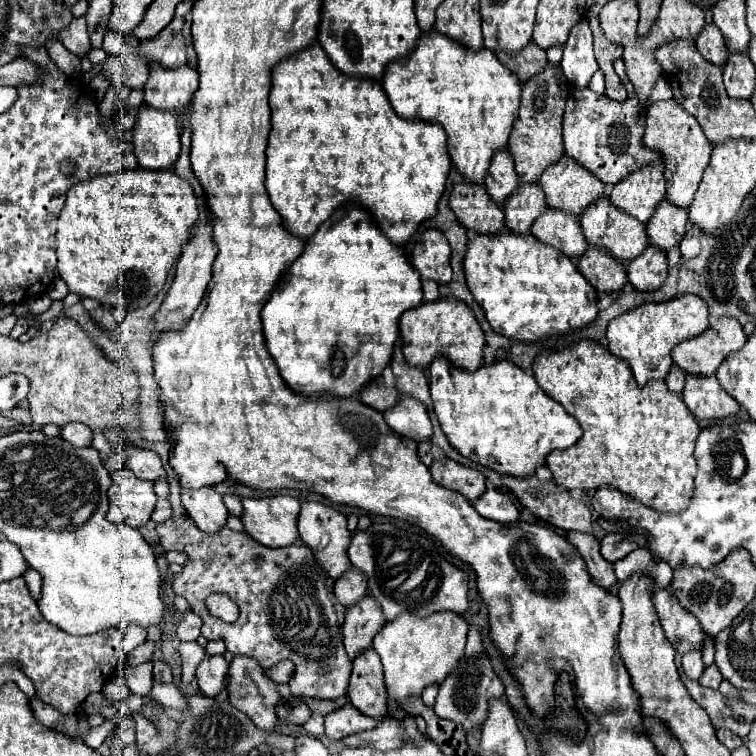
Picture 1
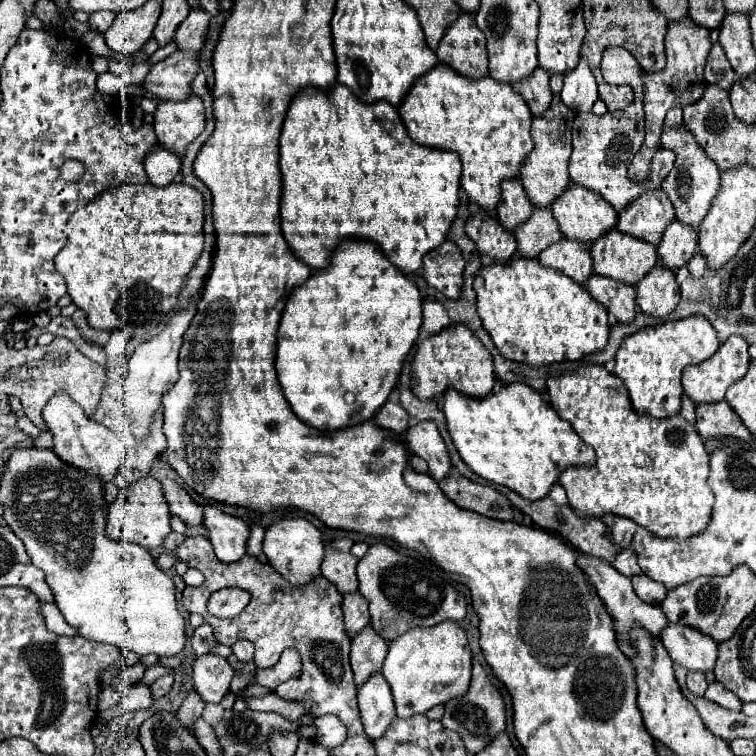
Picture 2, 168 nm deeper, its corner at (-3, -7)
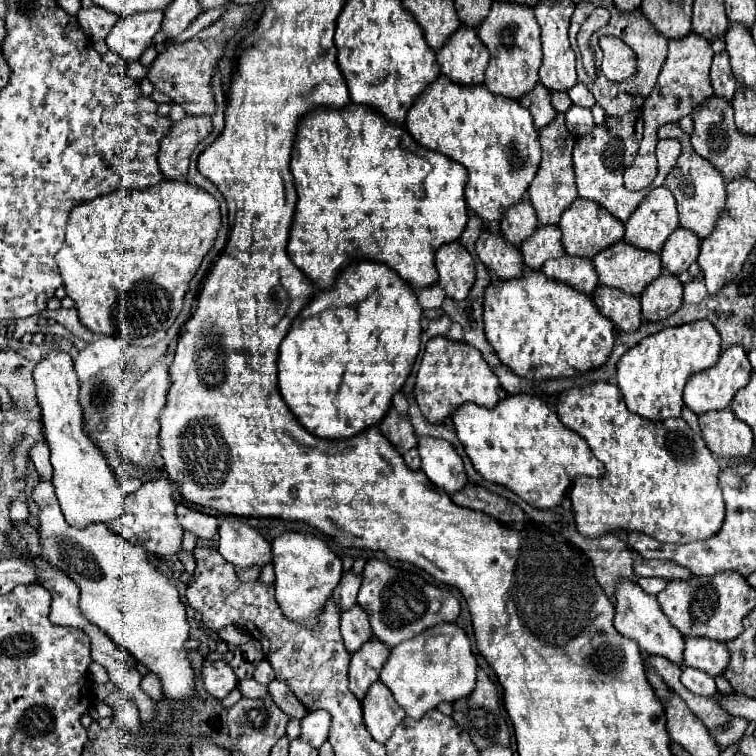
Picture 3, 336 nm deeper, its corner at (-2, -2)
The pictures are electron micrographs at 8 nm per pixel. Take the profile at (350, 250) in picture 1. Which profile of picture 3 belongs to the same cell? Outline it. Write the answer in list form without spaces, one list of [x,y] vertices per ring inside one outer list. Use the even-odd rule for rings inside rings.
[[[357,262],[347,266],[335,286],[331,290],[323,290],[319,294],[313,296],[313,300],[303,308],[303,312],[295,318],[295,322],[289,328],[289,334],[283,338],[281,348],[279,348],[279,360],[277,360],[277,368],[279,368],[279,392],[285,400],[285,404],[289,406],[289,410],[295,414],[295,418],[299,420],[299,424],[305,426],[305,430],[313,436],[319,438],[329,438],[329,440],[341,440],[341,438],[353,438],[359,432],[377,426],[381,422],[381,418],[387,414],[387,410],[391,408],[391,398],[395,392],[401,390],[401,386],[405,384],[407,376],[411,374],[411,368],[415,364],[415,358],[419,354],[419,344],[421,344],[421,306],[417,302],[417,294],[413,292],[413,288],[407,288],[407,282],[403,282],[399,278],[399,274],[395,274],[391,268],[383,266],[383,264],[375,264],[375,262]]]

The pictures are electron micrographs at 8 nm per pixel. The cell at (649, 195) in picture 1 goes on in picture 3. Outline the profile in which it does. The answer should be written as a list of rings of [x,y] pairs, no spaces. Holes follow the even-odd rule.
[[[659,186],[647,194],[639,208],[625,222],[625,242],[635,248],[661,254],[665,240],[679,228],[673,194]]]

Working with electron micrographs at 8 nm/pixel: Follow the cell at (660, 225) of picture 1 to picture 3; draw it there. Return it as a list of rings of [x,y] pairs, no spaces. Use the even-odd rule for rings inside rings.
[[[685,228],[675,230],[675,234],[671,234],[671,238],[665,242],[661,252],[663,268],[675,276],[685,272],[697,260],[699,246],[701,240],[695,234],[691,234],[691,230]]]

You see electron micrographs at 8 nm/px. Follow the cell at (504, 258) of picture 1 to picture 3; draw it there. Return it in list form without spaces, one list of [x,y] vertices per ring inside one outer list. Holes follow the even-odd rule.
[[[525,270],[521,278],[491,282],[485,290],[483,320],[485,336],[497,358],[517,376],[529,380],[551,380],[561,376],[571,378],[587,374],[593,368],[601,368],[607,362],[615,342],[615,326],[611,326],[611,320],[603,318],[603,314],[595,310],[595,304],[587,294],[581,294],[561,282],[549,282],[541,270]]]

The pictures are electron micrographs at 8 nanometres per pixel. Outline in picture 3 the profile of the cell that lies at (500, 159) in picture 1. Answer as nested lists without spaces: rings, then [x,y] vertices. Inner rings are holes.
[[[523,200],[523,202],[517,202],[505,214],[501,222],[501,232],[503,232],[503,238],[507,238],[507,242],[519,248],[537,230],[535,226],[539,226],[535,210],[529,204],[529,200]]]

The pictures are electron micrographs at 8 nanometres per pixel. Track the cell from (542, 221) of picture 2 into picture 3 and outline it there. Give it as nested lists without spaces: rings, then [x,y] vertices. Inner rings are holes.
[[[539,226],[537,232],[527,242],[523,242],[519,250],[527,268],[541,270],[547,260],[561,258],[565,254],[561,244],[561,230],[557,226]]]

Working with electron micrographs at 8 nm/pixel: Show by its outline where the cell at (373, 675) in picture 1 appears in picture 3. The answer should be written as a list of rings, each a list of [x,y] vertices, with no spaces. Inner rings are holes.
[[[375,682],[369,688],[361,706],[367,730],[381,744],[389,740],[393,730],[405,718],[405,710],[395,702],[393,694],[387,690],[387,686],[383,686],[383,682]]]

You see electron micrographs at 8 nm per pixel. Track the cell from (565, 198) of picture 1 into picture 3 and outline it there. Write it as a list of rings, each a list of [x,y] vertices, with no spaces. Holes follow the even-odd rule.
[[[577,198],[561,216],[559,228],[563,232],[563,246],[569,256],[581,256],[581,258],[593,258],[601,250],[617,244],[625,236],[625,226],[623,222],[615,220],[613,214],[603,210],[597,202]]]

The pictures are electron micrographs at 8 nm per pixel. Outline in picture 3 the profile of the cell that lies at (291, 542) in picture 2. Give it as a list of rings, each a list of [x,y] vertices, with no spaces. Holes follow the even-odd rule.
[[[285,532],[273,540],[273,566],[275,566],[275,598],[287,620],[307,628],[315,628],[319,614],[331,598],[335,586],[341,580],[341,560],[329,546],[311,534]]]

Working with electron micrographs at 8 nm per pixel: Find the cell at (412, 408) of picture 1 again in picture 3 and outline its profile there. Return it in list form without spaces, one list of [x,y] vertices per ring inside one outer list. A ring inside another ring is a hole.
[[[419,438],[417,450],[421,456],[421,470],[437,488],[447,494],[463,490],[467,484],[463,460],[447,440]]]

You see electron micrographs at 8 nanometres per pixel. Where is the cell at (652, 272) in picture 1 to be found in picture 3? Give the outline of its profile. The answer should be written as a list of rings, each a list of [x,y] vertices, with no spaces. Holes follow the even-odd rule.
[[[663,272],[641,296],[643,318],[649,322],[665,320],[679,310],[683,302],[683,284],[677,276]]]

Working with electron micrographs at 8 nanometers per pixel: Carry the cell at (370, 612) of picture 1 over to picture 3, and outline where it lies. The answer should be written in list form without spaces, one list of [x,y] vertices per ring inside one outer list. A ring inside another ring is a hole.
[[[377,638],[367,642],[363,650],[355,652],[351,658],[351,668],[349,668],[349,690],[363,700],[369,686],[379,680],[381,668],[389,656],[389,648],[381,646]]]

